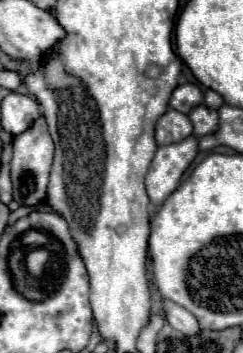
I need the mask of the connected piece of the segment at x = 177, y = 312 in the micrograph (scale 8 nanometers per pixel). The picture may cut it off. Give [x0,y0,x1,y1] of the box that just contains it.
[164,301,200,337]

